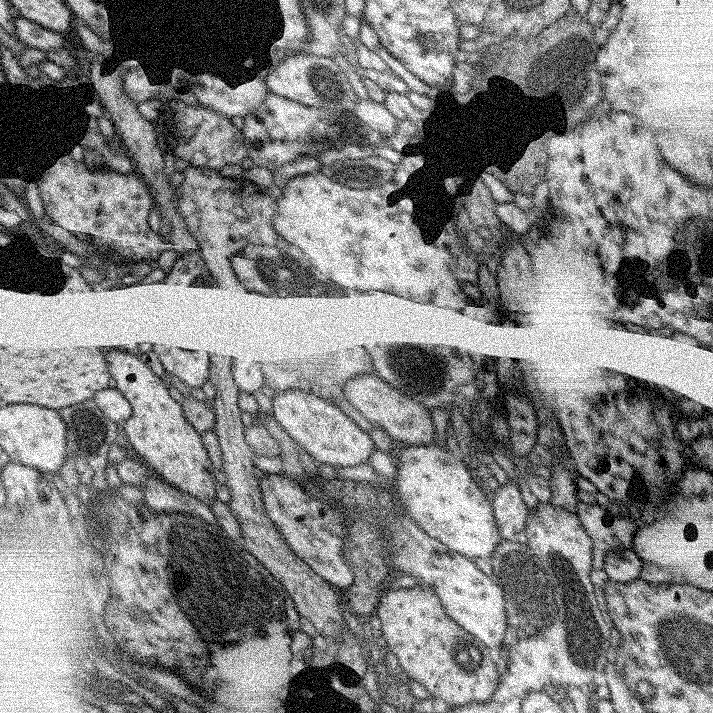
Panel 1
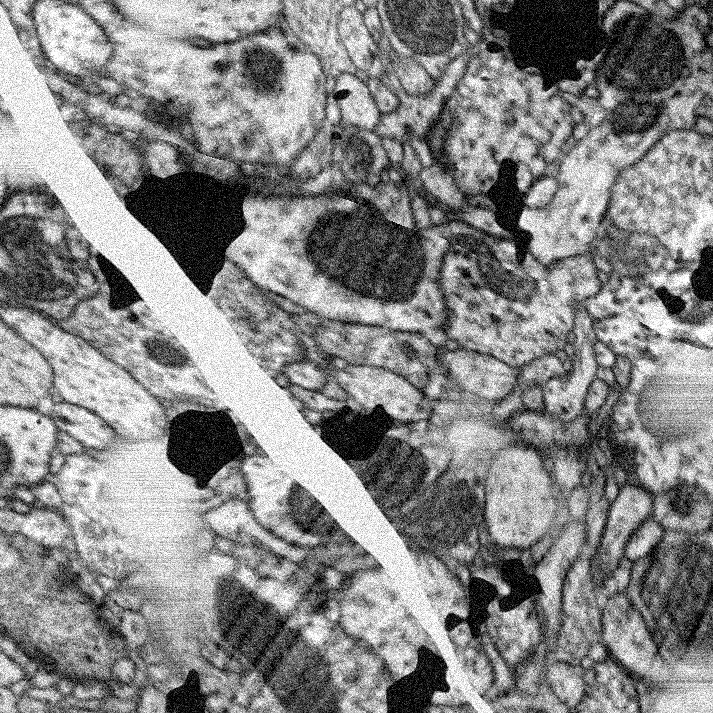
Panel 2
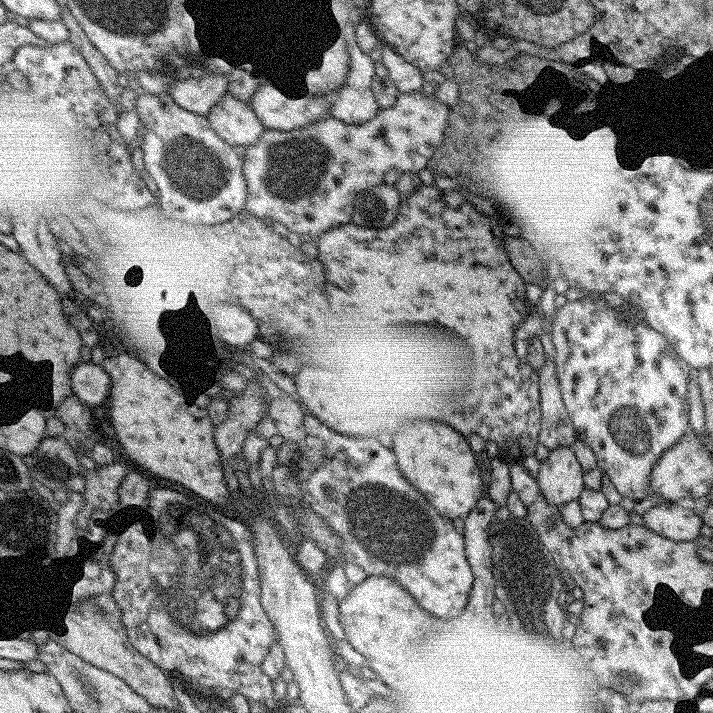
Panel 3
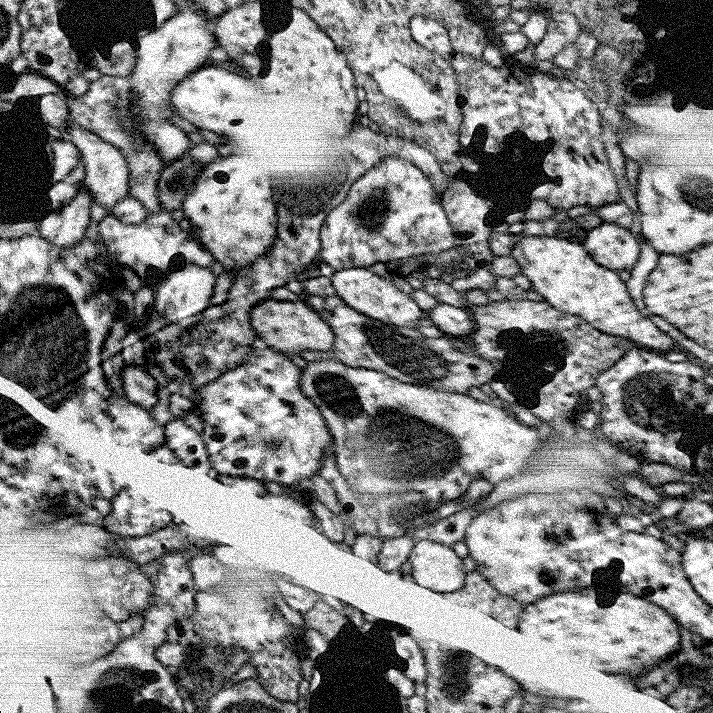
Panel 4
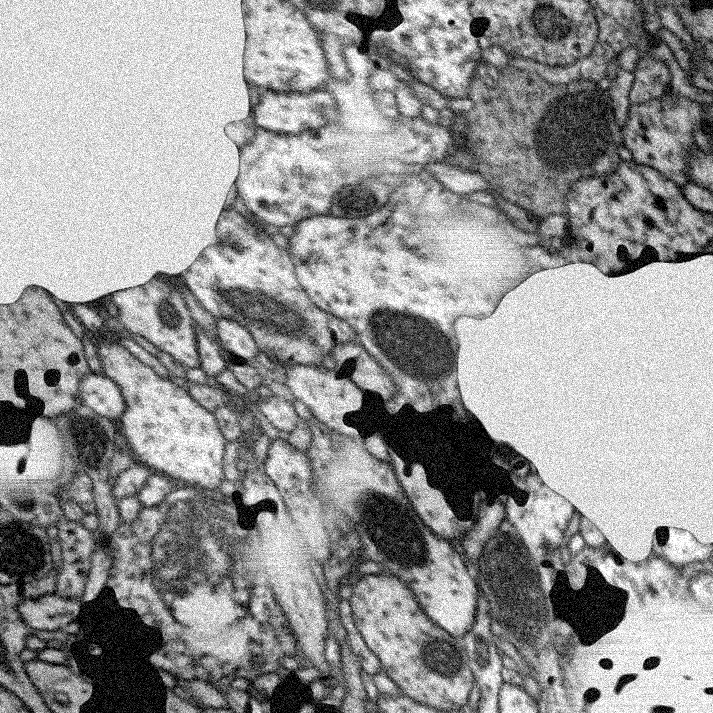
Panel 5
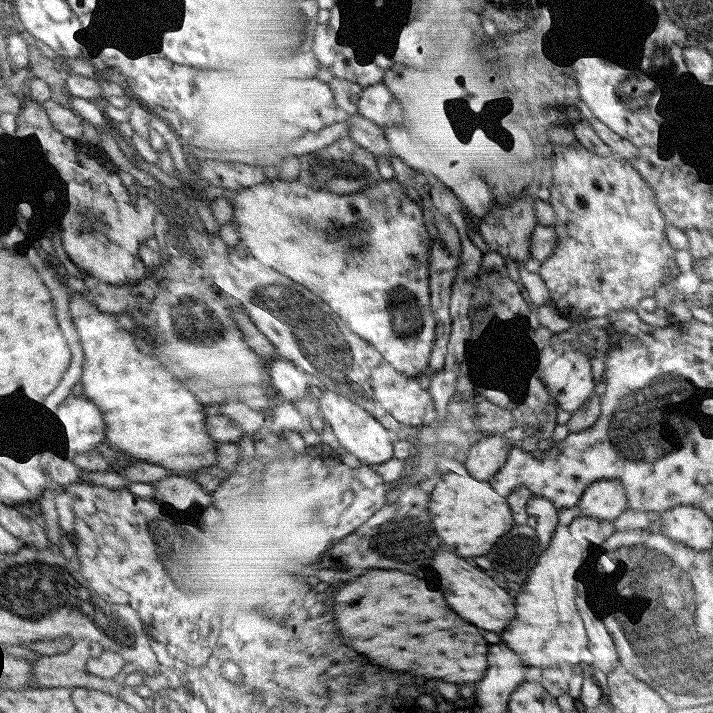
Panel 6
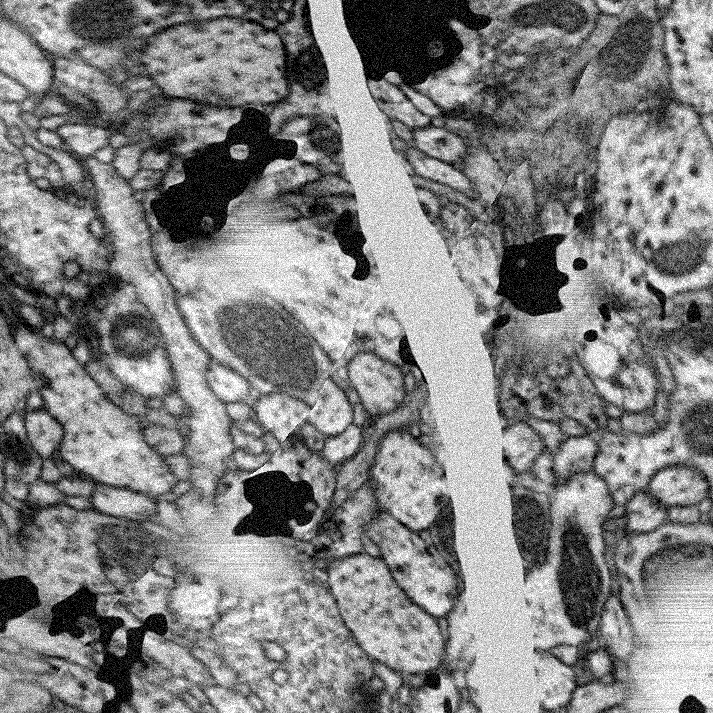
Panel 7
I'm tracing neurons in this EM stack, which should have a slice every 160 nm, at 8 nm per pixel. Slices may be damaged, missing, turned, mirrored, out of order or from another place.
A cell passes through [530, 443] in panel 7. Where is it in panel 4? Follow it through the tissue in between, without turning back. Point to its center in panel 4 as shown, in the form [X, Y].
[180, 298]

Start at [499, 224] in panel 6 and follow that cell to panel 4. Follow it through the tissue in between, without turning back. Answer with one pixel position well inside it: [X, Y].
[206, 572]

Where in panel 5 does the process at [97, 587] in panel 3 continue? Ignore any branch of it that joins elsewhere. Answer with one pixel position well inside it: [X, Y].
[48, 612]

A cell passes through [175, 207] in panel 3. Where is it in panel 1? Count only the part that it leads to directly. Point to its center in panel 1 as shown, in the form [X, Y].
[207, 141]

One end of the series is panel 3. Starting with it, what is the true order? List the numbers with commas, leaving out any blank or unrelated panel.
3, 5, 1, 7, 6, 4, 2

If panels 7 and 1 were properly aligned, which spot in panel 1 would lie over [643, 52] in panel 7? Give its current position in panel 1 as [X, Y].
[580, 68]

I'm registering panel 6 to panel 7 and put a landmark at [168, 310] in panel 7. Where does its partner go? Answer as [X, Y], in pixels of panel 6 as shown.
[232, 303]

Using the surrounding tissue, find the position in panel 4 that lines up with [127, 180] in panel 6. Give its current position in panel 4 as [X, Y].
[598, 439]

